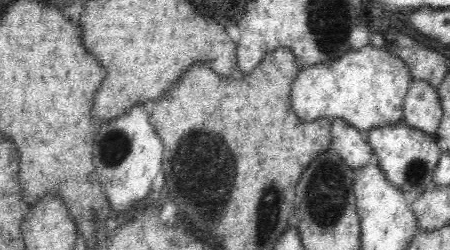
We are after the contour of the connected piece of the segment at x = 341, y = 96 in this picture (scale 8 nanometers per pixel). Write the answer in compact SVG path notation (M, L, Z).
M384 49L346 51L328 65L299 70L291 87L292 109L304 122L315 117L342 118L366 137L372 129L384 129L402 121L403 103L411 82L407 65Z

